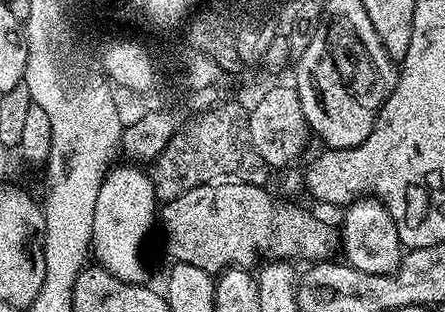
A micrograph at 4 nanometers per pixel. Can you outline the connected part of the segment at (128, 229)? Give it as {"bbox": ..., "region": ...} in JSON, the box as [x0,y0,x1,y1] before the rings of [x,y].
{"bbox":[90,167,156,283],"region":[[[126,167],[130,169],[111,168],[106,177],[102,181],[100,191],[96,195],[96,211],[94,212],[94,222],[92,223],[92,231],[90,239],[92,242],[93,256],[98,256],[97,264],[118,277],[121,281],[138,283],[142,278],[142,257],[138,252],[142,249],[142,240],[146,237],[146,232],[150,229],[150,224],[156,221],[156,205],[154,209],[154,201],[156,202],[156,190],[154,182],[149,176],[146,177],[141,168]]]}

